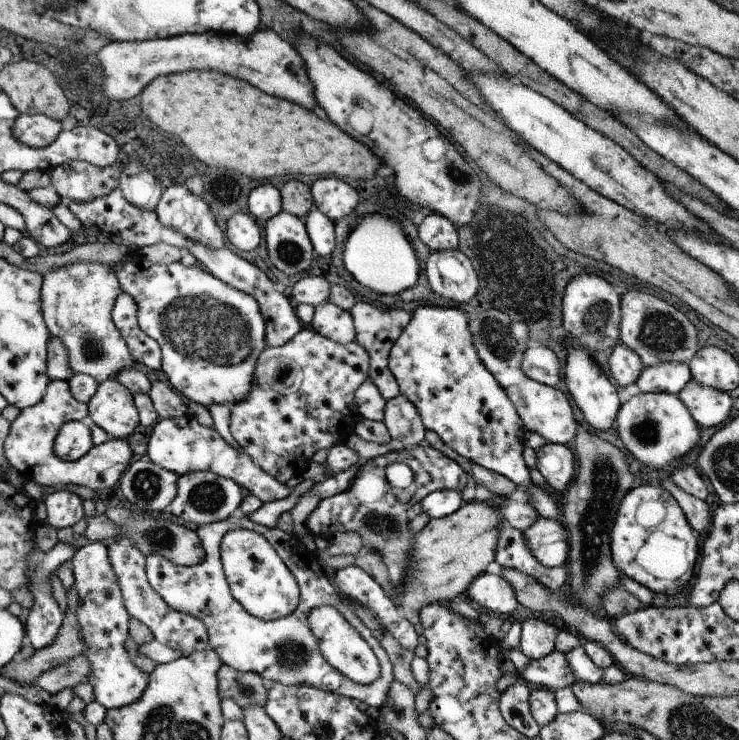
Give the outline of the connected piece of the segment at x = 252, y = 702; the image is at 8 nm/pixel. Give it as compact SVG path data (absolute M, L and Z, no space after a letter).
M227 664L220 666L219 696L234 700L242 710L248 706L264 708L272 683L258 673L237 671Z

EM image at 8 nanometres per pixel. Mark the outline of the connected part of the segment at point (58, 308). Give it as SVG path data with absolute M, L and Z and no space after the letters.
M74 262L43 275L43 316L52 336L60 338L66 346L72 372L90 374L99 383L117 379L122 370L130 368L156 375L132 358L126 339L115 325L114 306L121 293L118 273L106 264Z

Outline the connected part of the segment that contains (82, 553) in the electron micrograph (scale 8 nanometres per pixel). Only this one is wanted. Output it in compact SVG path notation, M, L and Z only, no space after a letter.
M92 542L80 547L71 561L78 595L76 618L80 624L80 636L88 646L83 655L92 666L88 683L94 690L95 701L107 709L130 706L144 696L151 680L149 674L140 670L137 660L131 659L128 651L124 650L130 616L124 608L123 593L111 565L110 552L106 543Z

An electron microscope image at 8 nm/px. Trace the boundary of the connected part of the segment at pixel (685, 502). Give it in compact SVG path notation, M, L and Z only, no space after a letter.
M667 478L661 485L664 490L668 490L674 496L674 500L678 502L678 506L684 512L684 516L687 517L690 526L695 532L697 534L708 532L711 524L711 515L706 501L684 492L671 479Z

